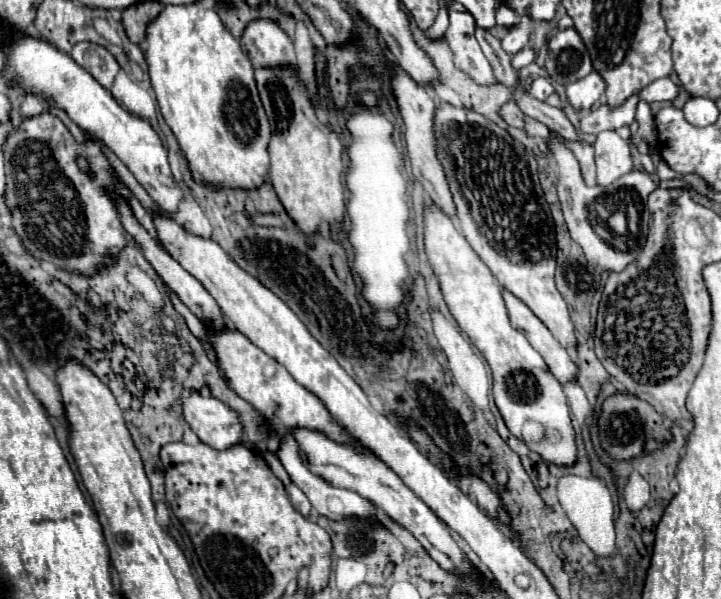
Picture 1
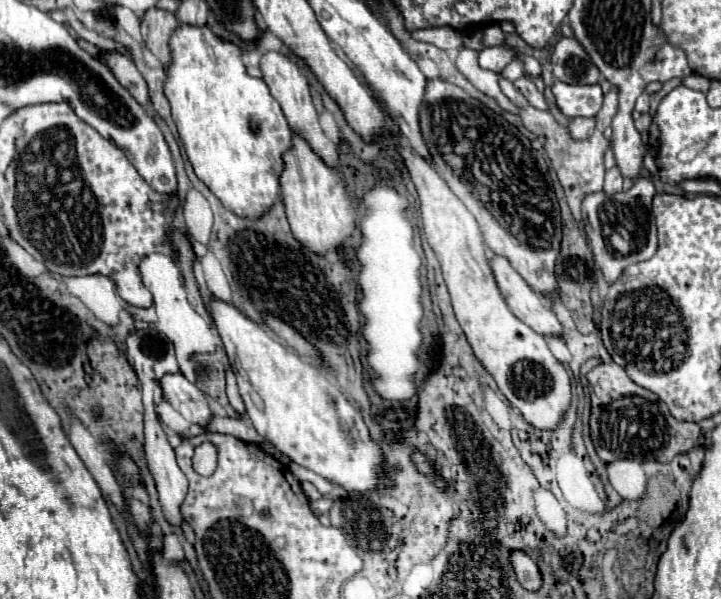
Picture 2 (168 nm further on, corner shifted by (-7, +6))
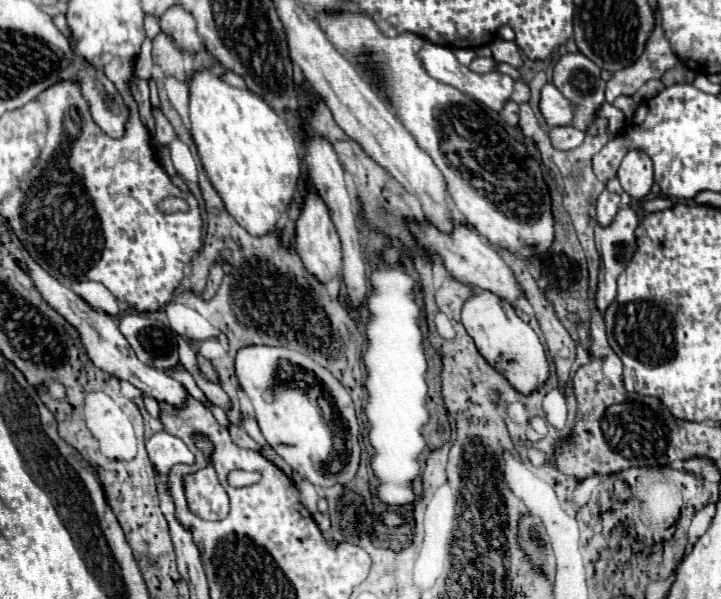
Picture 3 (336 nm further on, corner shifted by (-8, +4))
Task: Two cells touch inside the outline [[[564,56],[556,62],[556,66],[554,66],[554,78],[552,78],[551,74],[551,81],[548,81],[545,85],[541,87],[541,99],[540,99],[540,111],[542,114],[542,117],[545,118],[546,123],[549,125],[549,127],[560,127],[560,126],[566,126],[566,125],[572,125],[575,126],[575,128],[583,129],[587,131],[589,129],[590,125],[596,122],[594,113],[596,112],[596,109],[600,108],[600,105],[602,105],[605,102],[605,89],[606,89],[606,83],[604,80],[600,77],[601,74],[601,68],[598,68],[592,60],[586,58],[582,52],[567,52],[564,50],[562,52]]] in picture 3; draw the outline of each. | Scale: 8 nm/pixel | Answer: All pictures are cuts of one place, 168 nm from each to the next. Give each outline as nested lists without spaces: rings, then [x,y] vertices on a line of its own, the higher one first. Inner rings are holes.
[[[564,50],[562,54],[564,56],[562,56],[562,58],[556,62],[556,66],[554,66],[554,78],[552,78],[551,74],[551,81],[553,82],[554,86],[556,86],[556,88],[558,88],[558,90],[564,94],[564,96],[568,97],[568,100],[572,101],[573,104],[576,105],[575,120],[572,121],[571,125],[575,126],[575,128],[587,131],[590,125],[596,122],[594,115],[596,109],[600,108],[600,105],[605,102],[606,83],[600,77],[601,68],[598,68],[598,66],[596,66],[592,60],[586,58],[582,52],[567,52]]]
[[[548,81],[541,87],[540,111],[550,128],[560,127],[575,120],[576,105]]]

